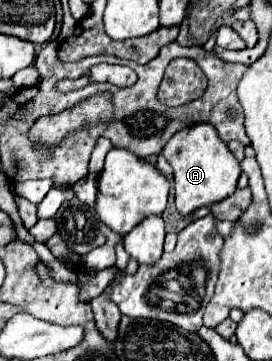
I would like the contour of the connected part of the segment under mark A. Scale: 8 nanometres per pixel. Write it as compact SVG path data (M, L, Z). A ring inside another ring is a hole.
M198 123L184 131L178 131L162 149L162 155L172 165L176 209L180 215L190 215L192 211L214 205L236 191L240 177L240 163L228 149L228 145L218 137L210 123Z

